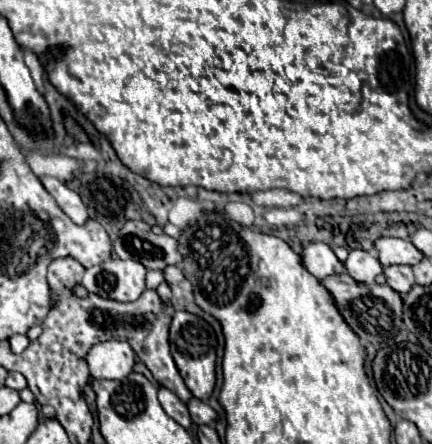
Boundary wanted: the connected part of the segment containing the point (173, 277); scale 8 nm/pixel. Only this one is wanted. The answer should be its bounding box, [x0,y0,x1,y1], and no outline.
[162,266,184,286]

